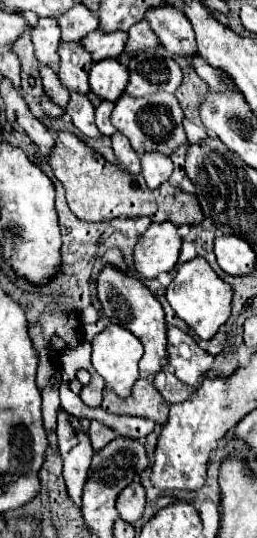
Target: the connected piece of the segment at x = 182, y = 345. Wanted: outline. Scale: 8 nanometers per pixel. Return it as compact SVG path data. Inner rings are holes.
M168 327L168 353L174 375L194 389L200 385L200 379L206 377L214 367L214 357L200 349L190 335L176 327Z

